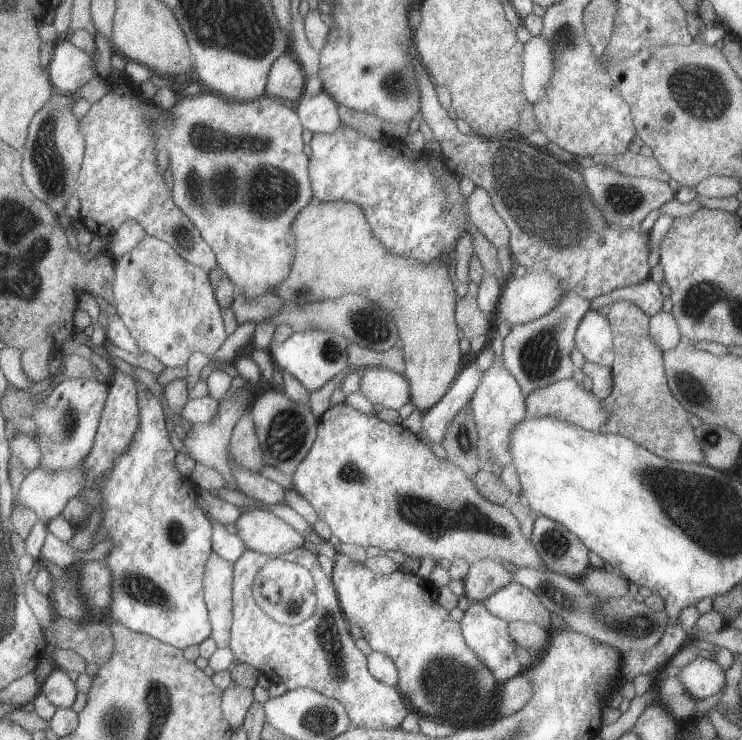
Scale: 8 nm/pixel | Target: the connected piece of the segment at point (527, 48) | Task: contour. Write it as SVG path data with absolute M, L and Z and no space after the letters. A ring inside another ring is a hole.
M542 35L533 36L524 45L523 85L524 96L530 104L536 104L546 94L546 86L554 72L554 50L550 40Z

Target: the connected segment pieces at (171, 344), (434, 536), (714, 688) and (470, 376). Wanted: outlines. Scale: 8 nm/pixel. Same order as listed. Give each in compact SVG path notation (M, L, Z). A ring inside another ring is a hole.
M144 235L130 252L117 258L114 264L116 274L113 282L116 300L114 306L142 352L148 352L165 367L174 369L178 366L187 366L192 352L203 352L212 358L224 344L228 334L224 329L221 308L214 296L209 272L204 272L202 268L186 262L167 242L150 235Z
M338 403L334 407L331 407L319 418L317 426L317 436L310 448L310 452L304 457L304 460L299 464L294 473L294 486L298 490L299 494L303 496L313 506L317 512L317 516L324 520L333 536L337 536L342 543L355 544L356 546L362 546L366 550L380 550L382 553L388 552L388 550L400 550L406 556L412 556L414 558L432 558L437 564L441 558L446 560L456 560L456 558L463 558L469 564L474 563L476 560L482 560L484 558L494 561L508 561L515 564L520 568L531 568L534 570L549 570L548 566L544 564L544 560L540 558L532 540L526 540L526 536L522 534L520 524L516 520L516 516L510 512L510 509L486 500L478 490L476 490L476 484L474 484L473 478L470 478L462 468L458 468L456 464L452 464L447 458L438 458L432 450L430 445L424 444L416 437L408 428L404 428L401 425L390 424L381 420L376 414L364 413L350 404Z
M696 657L681 668L676 678L684 684L688 694L697 701L714 696L724 688L725 670L720 663L717 664L711 658Z
M477 362L463 368L448 392L430 410L424 412L422 430L432 440L430 444L440 444L444 440L448 424L472 400L482 378L484 371L480 371Z

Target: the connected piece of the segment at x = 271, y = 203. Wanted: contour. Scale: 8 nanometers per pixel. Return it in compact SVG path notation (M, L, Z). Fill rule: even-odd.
M214 92L187 96L177 94L175 104L168 110L158 106L153 100L144 101L144 104L146 104L146 110L144 110L142 116L148 122L150 130L154 132L156 150L167 150L169 154L169 168L174 180L172 188L174 204L192 220L192 224L198 229L198 232L204 238L204 242L212 248L217 258L217 264L220 265L220 268L224 270L224 274L230 278L232 284L236 287L236 294L244 294L248 300L256 300L256 298L264 296L266 292L275 291L278 284L282 284L290 276L292 264L294 264L296 242L294 242L294 236L290 232L290 224L307 204L314 201L309 177L309 159L304 153L305 144L302 139L302 132L304 132L305 128L300 122L297 111L284 105L284 102L278 97L270 95L265 95L253 101L240 102L240 100L236 100L236 102L233 102Z

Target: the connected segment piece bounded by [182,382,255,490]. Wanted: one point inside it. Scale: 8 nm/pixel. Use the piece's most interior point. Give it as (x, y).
(208, 444)

